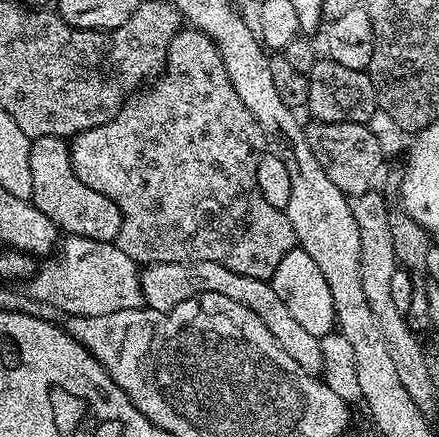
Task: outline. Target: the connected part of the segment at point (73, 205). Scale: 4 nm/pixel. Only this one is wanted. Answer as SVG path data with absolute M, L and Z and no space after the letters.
M45 136L33 141L30 145L30 165L34 205L44 210L59 230L66 236L92 238L96 242L117 241L122 229L122 215L116 202L80 182L70 161L70 144L63 137Z

